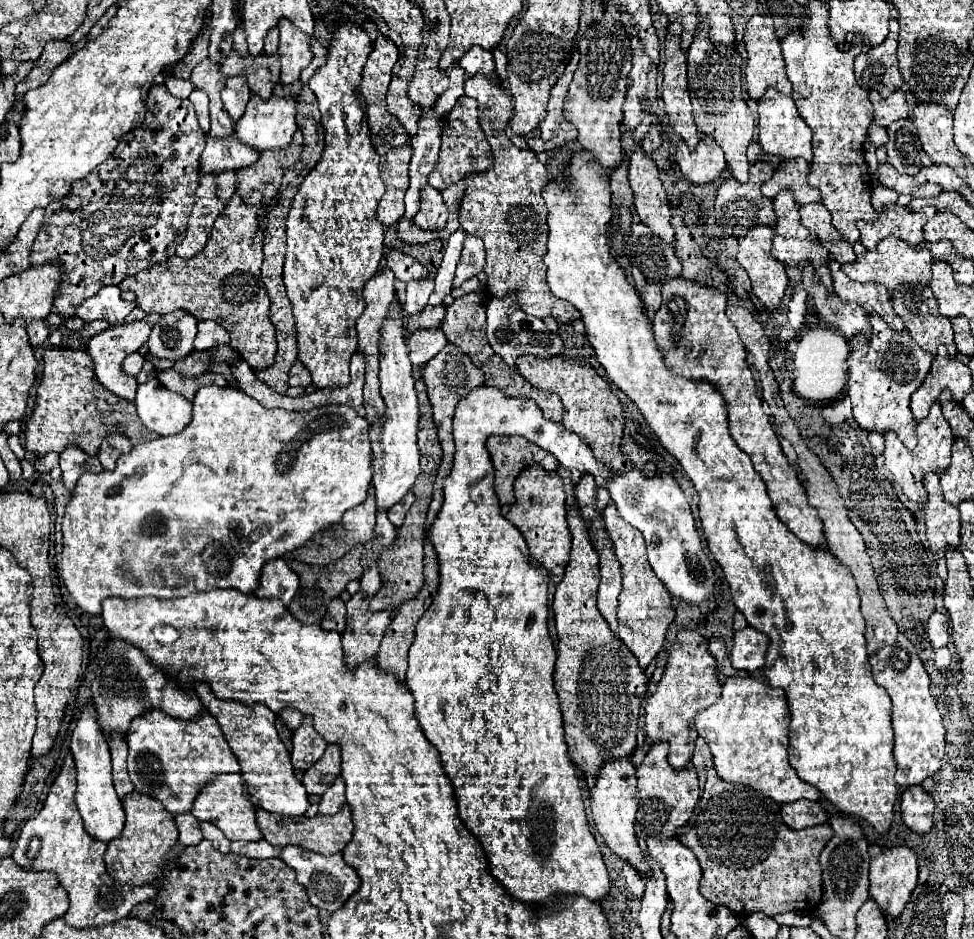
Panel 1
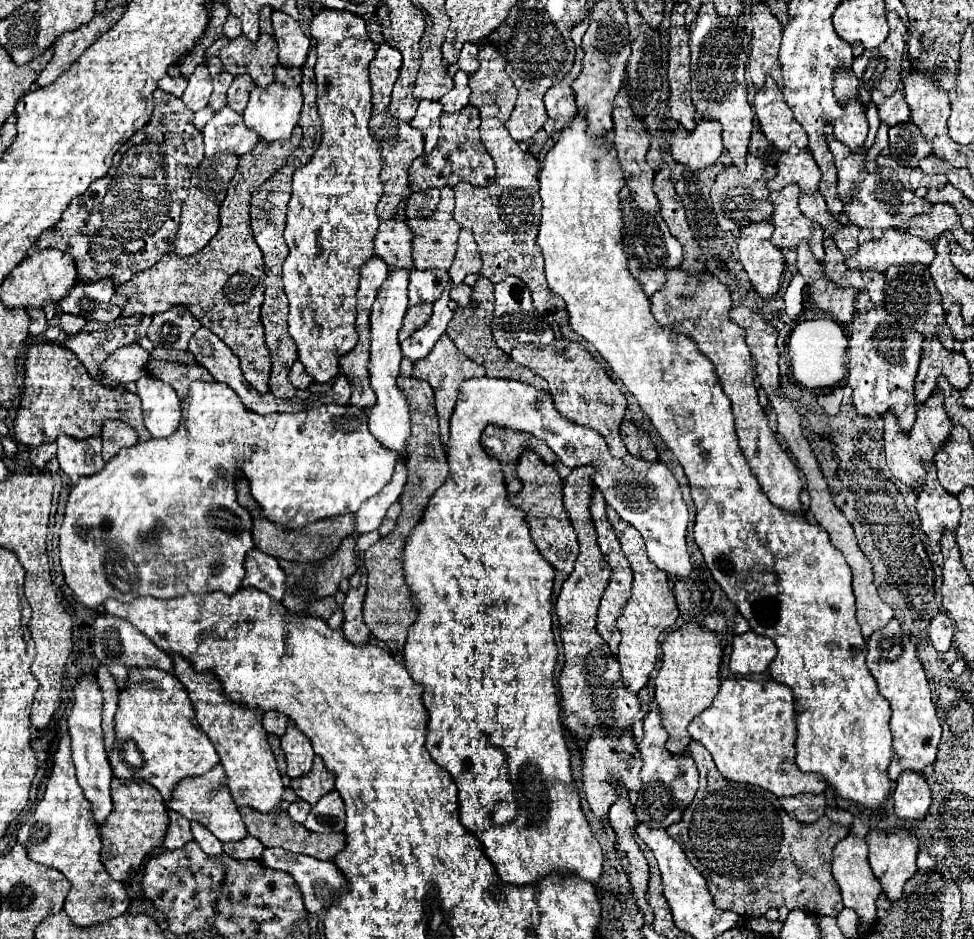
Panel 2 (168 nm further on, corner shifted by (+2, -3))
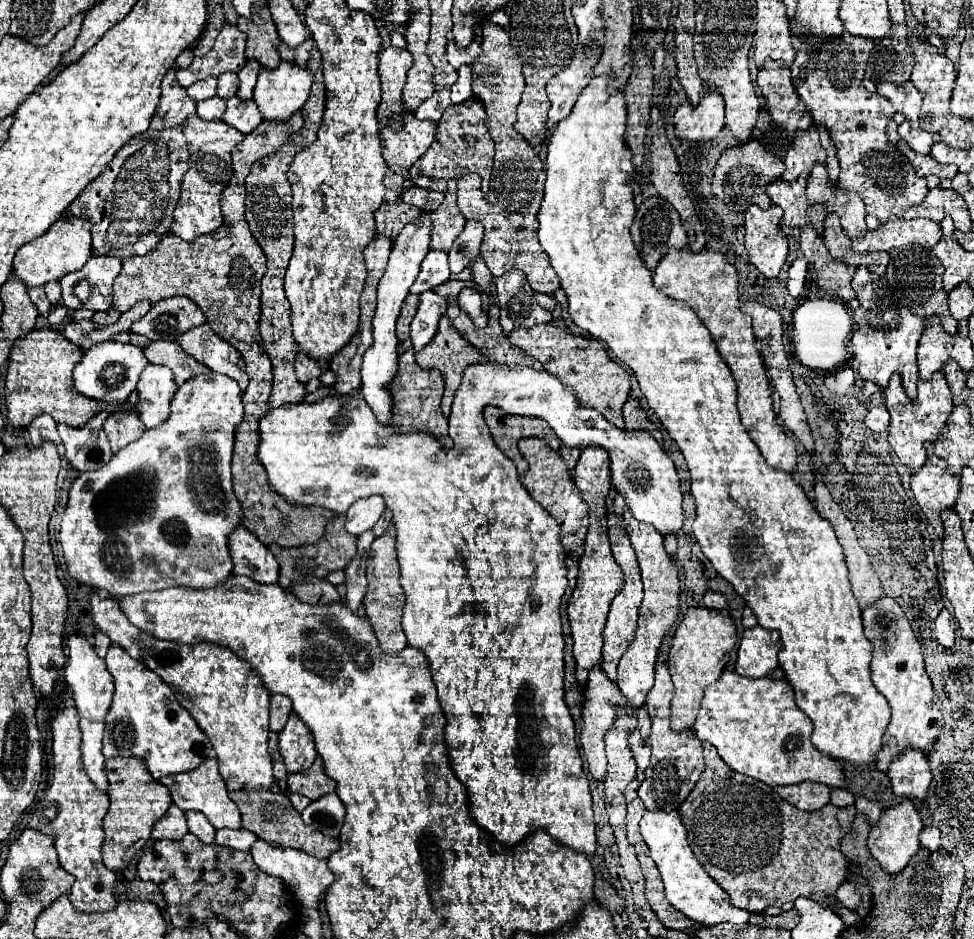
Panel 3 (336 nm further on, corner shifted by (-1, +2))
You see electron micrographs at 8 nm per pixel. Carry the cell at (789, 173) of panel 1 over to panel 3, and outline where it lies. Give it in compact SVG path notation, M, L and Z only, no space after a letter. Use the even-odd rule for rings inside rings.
M810 127L808 131L798 131L790 151L784 157L786 169L780 179L794 181L794 179L798 179L800 173L810 173L812 167L816 163L822 163L824 157L826 157L826 153L818 141L816 127Z

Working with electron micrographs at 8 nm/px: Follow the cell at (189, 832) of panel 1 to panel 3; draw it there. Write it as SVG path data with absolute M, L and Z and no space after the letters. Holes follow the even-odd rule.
M172 805L164 817L154 825L152 837L154 839L182 839L188 833L188 825L186 825L186 815L182 809L178 809L176 805Z

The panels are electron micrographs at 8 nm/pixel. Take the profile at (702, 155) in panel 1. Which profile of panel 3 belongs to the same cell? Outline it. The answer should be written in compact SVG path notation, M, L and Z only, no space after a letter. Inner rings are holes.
M710 91L696 107L682 103L674 113L676 137L680 141L708 143L724 127L724 101L716 91Z

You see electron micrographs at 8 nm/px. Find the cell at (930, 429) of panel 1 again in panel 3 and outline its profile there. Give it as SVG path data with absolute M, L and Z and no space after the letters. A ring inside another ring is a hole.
M938 371L930 381L918 381L918 397L914 400L908 399L900 381L900 375L892 375L888 389L884 391L886 395L886 409L890 413L890 427L888 427L888 441L894 449L894 453L898 455L898 459L902 461L902 465L916 473L920 471L920 467L924 467L926 463L925 442L934 443L940 435L940 431L944 429L950 413L952 413L952 397L950 397L950 389L948 383L944 379L944 375Z

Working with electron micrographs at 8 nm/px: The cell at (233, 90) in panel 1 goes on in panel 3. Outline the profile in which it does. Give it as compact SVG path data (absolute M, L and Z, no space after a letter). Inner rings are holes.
M248 61L242 71L238 71L238 77L240 77L240 85L238 85L238 97L240 99L250 99L252 97L252 91L254 91L254 85L256 85L256 77L260 73L260 63L258 61Z

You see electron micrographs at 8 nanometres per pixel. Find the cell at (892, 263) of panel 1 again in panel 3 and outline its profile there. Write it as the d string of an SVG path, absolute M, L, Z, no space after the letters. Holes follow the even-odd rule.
M890 217L878 229L868 231L862 239L856 239L852 247L860 255L866 255L870 251L890 251L902 245L912 245L912 243L918 243L930 249L938 243L940 235L942 235L940 225L930 219L906 221L906 219Z

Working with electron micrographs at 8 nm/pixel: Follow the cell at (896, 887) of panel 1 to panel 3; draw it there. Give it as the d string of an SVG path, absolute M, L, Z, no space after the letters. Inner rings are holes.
M902 801L900 805L886 809L878 821L878 825L874 825L870 829L870 837L868 837L868 849L870 853L878 859L878 863L882 865L882 869L890 875L898 875L906 863L918 853L920 849L920 841L918 835L922 831L922 819L914 807L912 801Z

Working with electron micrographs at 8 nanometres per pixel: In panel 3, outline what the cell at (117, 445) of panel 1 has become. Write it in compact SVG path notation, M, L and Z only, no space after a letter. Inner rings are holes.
M116 411L106 419L104 431L108 435L112 453L118 453L122 447L136 441L146 431L146 427L138 415L130 411Z

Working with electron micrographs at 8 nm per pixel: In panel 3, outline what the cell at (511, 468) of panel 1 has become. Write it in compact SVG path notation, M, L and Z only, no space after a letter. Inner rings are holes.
M486 407L484 419L496 447L516 463L518 475L526 473L524 459L518 451L518 441L522 437L542 437L550 445L550 449L554 449L554 451L560 449L560 439L556 437L556 433L550 427L546 427L546 421L542 421L542 419L508 415L498 407Z

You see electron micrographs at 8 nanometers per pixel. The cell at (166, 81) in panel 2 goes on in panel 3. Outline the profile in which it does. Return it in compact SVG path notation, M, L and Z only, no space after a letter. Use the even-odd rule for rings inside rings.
M226 23L214 41L212 49L214 55L210 53L204 57L194 57L190 67L176 71L176 81L182 87L190 87L198 79L204 79L208 75L218 77L224 71L238 73L246 65L244 45L246 45L246 35L238 31L238 27Z

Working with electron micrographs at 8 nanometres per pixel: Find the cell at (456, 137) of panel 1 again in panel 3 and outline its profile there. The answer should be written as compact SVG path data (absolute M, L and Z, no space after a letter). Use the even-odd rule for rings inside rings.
M472 97L460 105L450 105L436 127L436 139L430 149L410 167L410 179L416 187L424 187L428 191L446 191L448 179L460 179L468 173L478 173L482 177L482 185L488 187L492 173L492 157L494 157L494 141L484 127L486 111L482 103Z

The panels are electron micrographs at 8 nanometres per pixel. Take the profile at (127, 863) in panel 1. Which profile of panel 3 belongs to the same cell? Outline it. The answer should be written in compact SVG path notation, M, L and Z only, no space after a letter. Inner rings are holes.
M114 757L106 761L106 773L108 773L108 797L110 797L110 809L104 817L104 845L102 845L102 859L104 865L118 873L130 865L130 861L136 857L136 853L146 845L146 841L152 837L154 823L168 811L172 805L170 791L154 781L154 777L148 773L146 765L136 757Z

